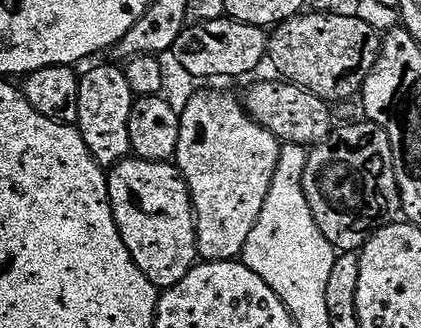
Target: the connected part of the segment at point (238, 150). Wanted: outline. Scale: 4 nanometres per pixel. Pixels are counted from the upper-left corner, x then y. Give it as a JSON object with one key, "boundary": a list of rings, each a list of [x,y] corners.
{"boundary":[[[219,88],[214,94],[208,95],[208,98],[196,98],[191,102],[187,115],[179,116],[179,139],[173,162],[197,203],[193,210],[195,225],[198,227],[197,252],[204,261],[234,259],[240,248],[242,251],[248,245],[249,236],[256,224],[253,216],[257,214],[257,210],[263,210],[272,193],[280,145],[279,139],[274,138],[264,126],[258,126],[240,103],[238,106],[233,95],[225,94]]]}

